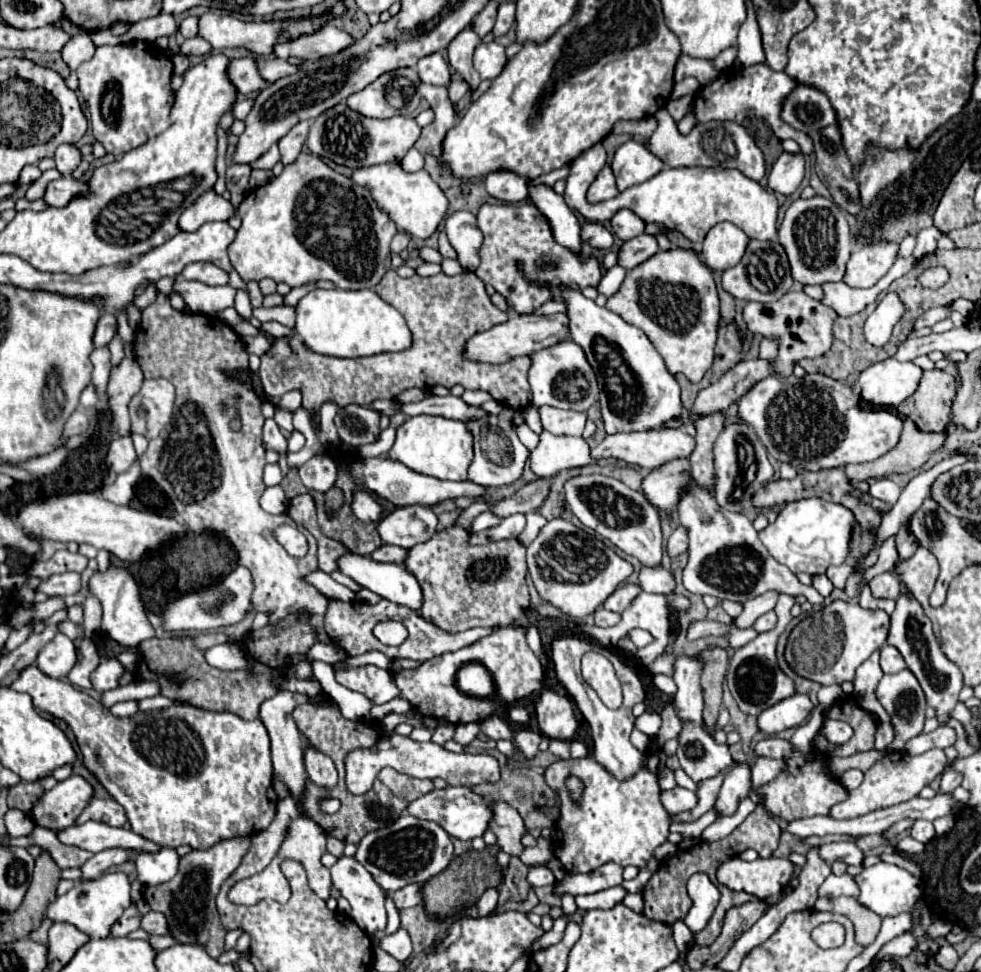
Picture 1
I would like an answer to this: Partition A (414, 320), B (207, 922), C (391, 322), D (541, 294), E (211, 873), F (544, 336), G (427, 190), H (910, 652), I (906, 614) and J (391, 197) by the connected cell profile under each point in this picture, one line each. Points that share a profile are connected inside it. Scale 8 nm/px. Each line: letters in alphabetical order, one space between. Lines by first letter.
A
B E
C
D
F
G J
H I

